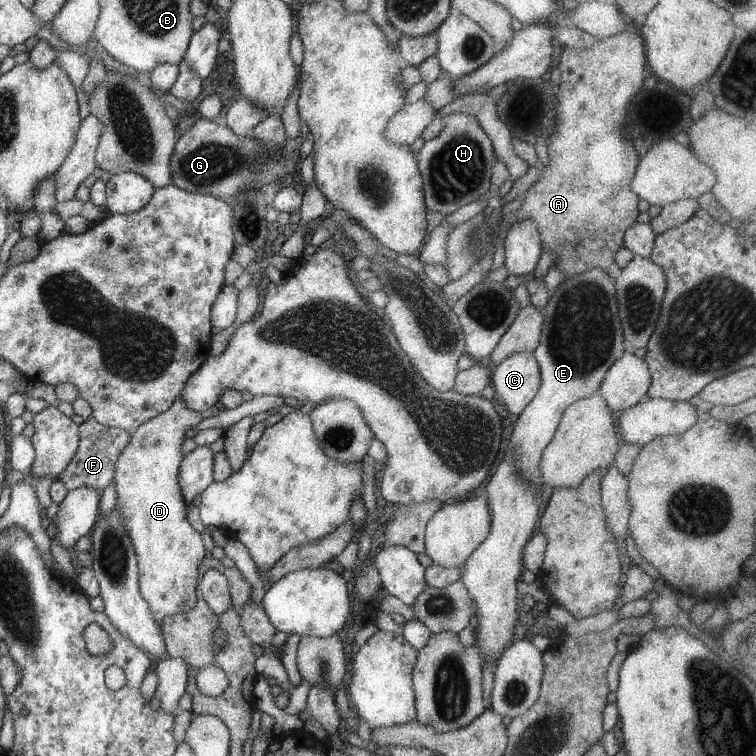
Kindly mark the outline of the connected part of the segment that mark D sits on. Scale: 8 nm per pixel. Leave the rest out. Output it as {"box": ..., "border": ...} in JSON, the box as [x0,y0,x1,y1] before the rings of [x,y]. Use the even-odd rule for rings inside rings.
{"box":[113,396,207,627],"border":[[[177,396],[167,410],[151,417],[130,433],[127,444],[121,449],[114,462],[113,484],[117,493],[116,510],[122,517],[123,527],[131,540],[138,567],[138,590],[141,599],[148,605],[152,619],[159,627],[165,616],[181,612],[182,609],[194,609],[198,606],[195,587],[198,583],[198,567],[207,555],[197,533],[186,518],[186,503],[180,492],[178,468],[183,460],[181,444],[188,428],[195,426],[203,416],[199,411],[189,410]]]}

